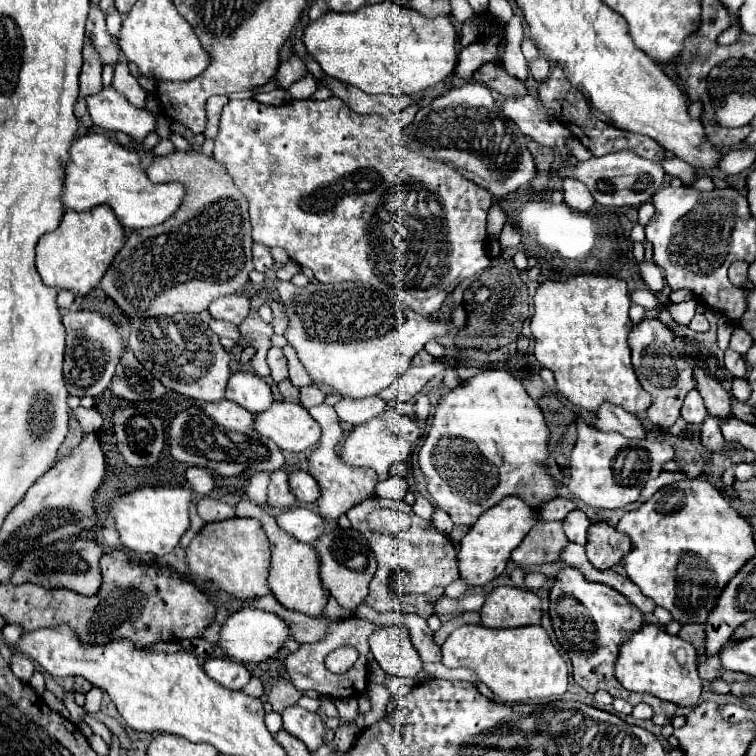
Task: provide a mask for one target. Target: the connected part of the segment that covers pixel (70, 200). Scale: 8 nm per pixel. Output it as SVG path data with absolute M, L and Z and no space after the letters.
M92 133L74 139L70 155L62 193L62 203L68 209L88 211L106 203L126 229L142 229L164 223L176 213L184 199L186 187L182 183L150 183L146 171L142 169L138 151L126 149L106 135Z

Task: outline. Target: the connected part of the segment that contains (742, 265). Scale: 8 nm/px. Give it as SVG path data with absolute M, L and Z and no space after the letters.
M734 261L728 269L728 277L734 285L742 285L746 281L746 273L748 273L748 263L746 261Z

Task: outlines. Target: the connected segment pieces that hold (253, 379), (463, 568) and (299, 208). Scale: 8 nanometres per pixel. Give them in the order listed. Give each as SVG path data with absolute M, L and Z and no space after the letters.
M236 371L230 375L226 399L240 403L244 409L252 411L254 415L266 411L274 403L268 383L262 377L246 371Z
M506 497L490 511L486 511L482 517L478 517L474 527L470 527L466 537L460 541L460 551L458 551L460 579L470 587L480 587L500 577L510 559L510 553L518 547L518 543L522 543L526 531L530 531L534 523L538 523L534 509L528 509L526 503L518 497Z
M330 97L326 101L304 99L304 101L288 101L284 105L262 105L254 99L244 101L228 101L222 109L220 117L220 131L216 137L214 157L220 163L226 163L230 175L234 175L234 183L246 195L250 203L250 219L252 219L252 237L258 243L266 243L268 247L282 247L288 251L290 259L296 261L300 267L308 267L314 271L314 277L320 283L340 283L340 281L362 281L378 291L394 295L402 299L412 311L420 315L434 315L440 305L442 297L452 293L456 285L466 281L470 275L478 275L480 271L490 267L488 255L488 235L486 235L486 215L492 205L492 195L466 179L462 173L446 167L446 163L430 161L428 157L400 149L400 141L394 137L402 137L402 129L396 129L380 115L358 115L354 113L342 99Z

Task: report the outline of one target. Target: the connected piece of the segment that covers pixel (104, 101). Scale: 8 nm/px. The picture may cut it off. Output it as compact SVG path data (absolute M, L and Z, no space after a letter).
M102 87L102 91L88 95L86 105L98 127L128 133L134 141L144 141L150 131L156 131L156 115L134 107L114 87Z

